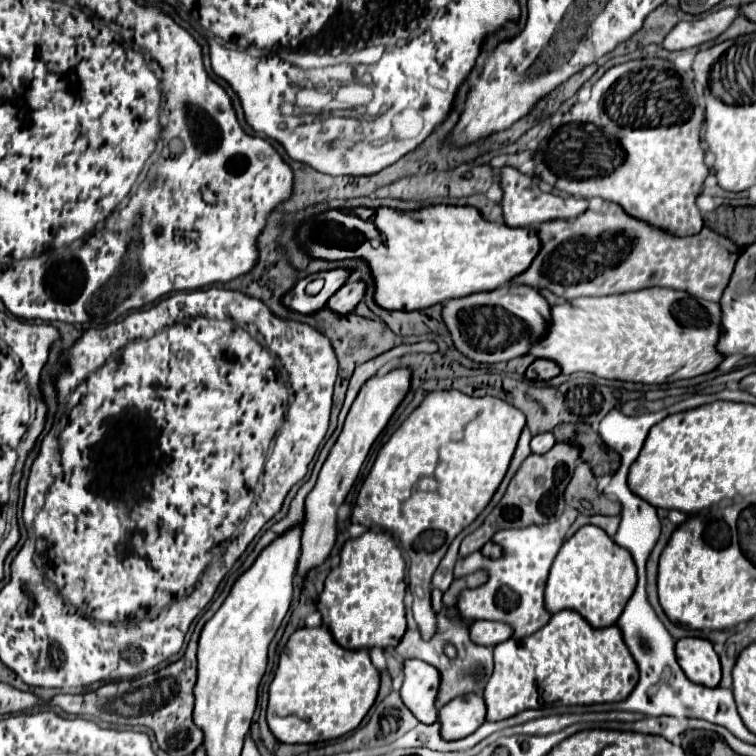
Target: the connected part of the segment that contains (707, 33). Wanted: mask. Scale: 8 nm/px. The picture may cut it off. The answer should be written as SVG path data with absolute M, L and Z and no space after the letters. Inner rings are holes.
M722 8L698 20L678 22L664 38L662 48L674 52L674 50L686 50L710 42L718 38L732 24L736 16L738 16L738 8Z

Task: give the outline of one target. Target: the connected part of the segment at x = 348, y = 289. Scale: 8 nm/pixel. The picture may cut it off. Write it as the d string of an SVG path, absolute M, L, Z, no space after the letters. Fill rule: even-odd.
M346 282L328 302L326 302L326 306L334 312L334 314L338 314L338 316L346 316L346 314L350 314L350 312L354 312L354 308L356 308L356 304L362 300L362 296L364 296L364 282Z

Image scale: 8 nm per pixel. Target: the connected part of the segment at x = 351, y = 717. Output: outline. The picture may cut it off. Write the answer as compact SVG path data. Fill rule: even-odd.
M326 626L298 628L288 638L284 650L280 652L278 668L268 688L268 708L266 708L268 728L274 734L274 738L284 744L316 744L340 738L352 732L362 722L362 718L376 700L378 688L380 688L380 672L370 662L366 650L346 650L338 646Z

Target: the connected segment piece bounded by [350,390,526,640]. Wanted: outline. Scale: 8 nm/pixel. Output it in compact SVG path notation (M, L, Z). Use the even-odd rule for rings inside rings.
M458 390L430 392L420 402L420 406L400 424L400 428L390 436L390 440L380 448L376 462L360 488L350 522L362 524L366 528L380 526L398 536L402 550L410 558L410 584L412 588L420 586L424 592L424 596L414 598L412 604L414 620L424 640L428 640L436 630L436 614L430 606L432 574L438 568L442 556L446 554L450 542L468 524L474 522L474 518L486 508L492 494L500 486L524 424L524 414L500 398L472 398Z

